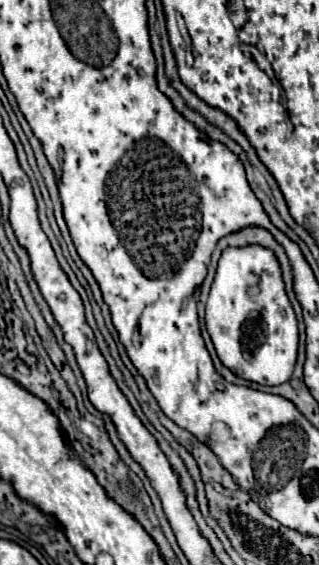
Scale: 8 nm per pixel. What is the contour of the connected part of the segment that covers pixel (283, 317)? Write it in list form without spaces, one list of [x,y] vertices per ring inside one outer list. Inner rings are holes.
[[[262,246],[226,248],[206,302],[206,330],[220,362],[236,376],[262,386],[290,380],[298,354],[298,326],[284,292],[280,266]]]

